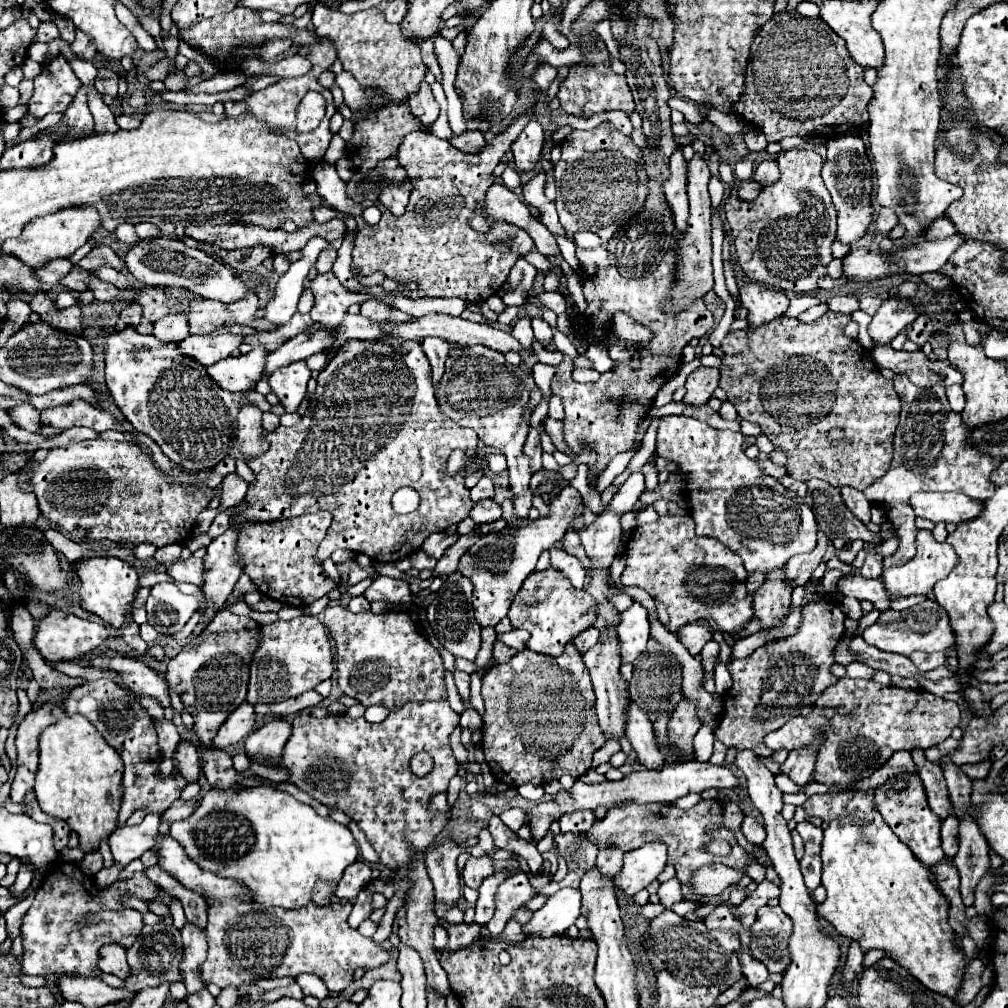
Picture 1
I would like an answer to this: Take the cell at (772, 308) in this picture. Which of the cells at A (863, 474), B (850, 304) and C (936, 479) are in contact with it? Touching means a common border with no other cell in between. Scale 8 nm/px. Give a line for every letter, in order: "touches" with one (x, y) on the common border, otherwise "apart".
A: touches (765, 323)
B: apart
C: apart

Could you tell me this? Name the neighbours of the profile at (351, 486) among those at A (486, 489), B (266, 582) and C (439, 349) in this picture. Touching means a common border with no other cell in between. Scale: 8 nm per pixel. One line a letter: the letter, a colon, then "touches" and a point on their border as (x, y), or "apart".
A: touches (470, 496)
B: touches (299, 515)
C: touches (428, 361)

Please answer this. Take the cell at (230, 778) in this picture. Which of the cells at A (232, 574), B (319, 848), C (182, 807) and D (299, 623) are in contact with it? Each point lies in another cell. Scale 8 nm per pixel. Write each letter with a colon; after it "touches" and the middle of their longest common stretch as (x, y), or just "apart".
A: touches (213, 616)
B: touches (226, 790)
C: apart
D: touches (250, 663)

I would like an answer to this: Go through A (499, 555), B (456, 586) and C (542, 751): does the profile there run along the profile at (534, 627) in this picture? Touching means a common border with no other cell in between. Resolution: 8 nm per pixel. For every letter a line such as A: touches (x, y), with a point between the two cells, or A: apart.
A: touches (518, 592)
B: apart
C: touches (548, 655)

